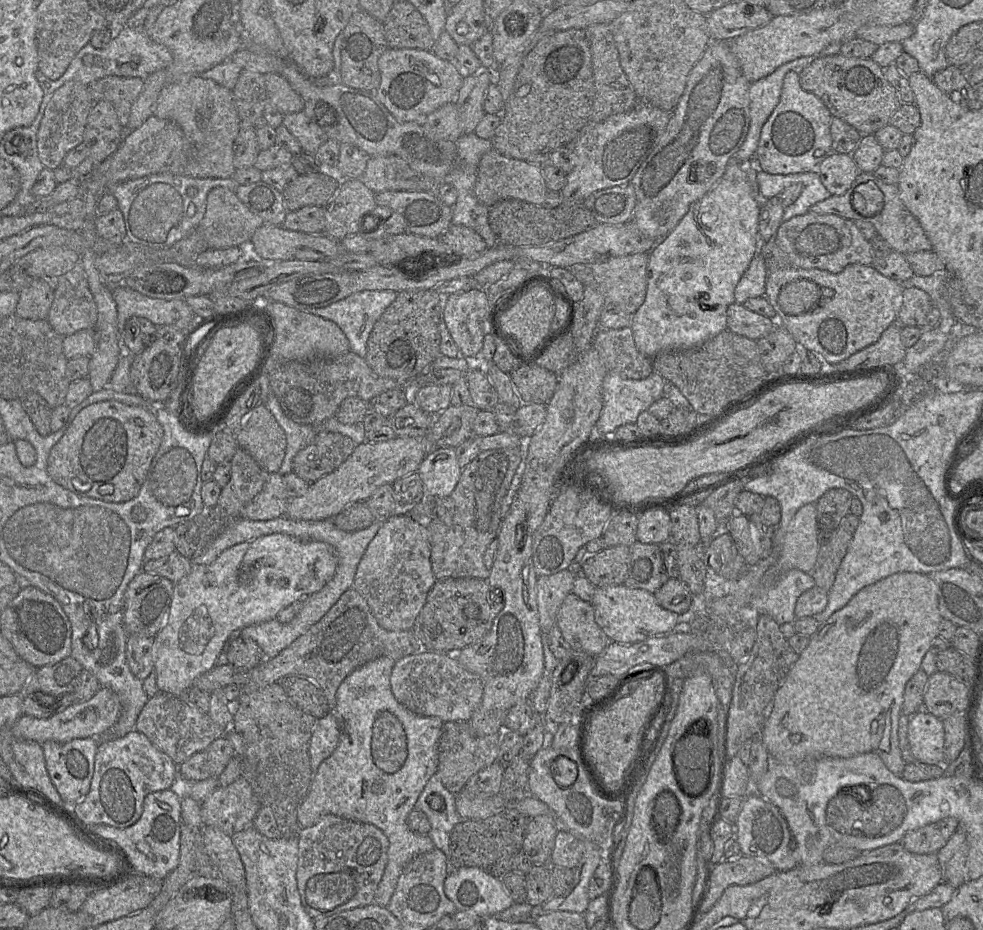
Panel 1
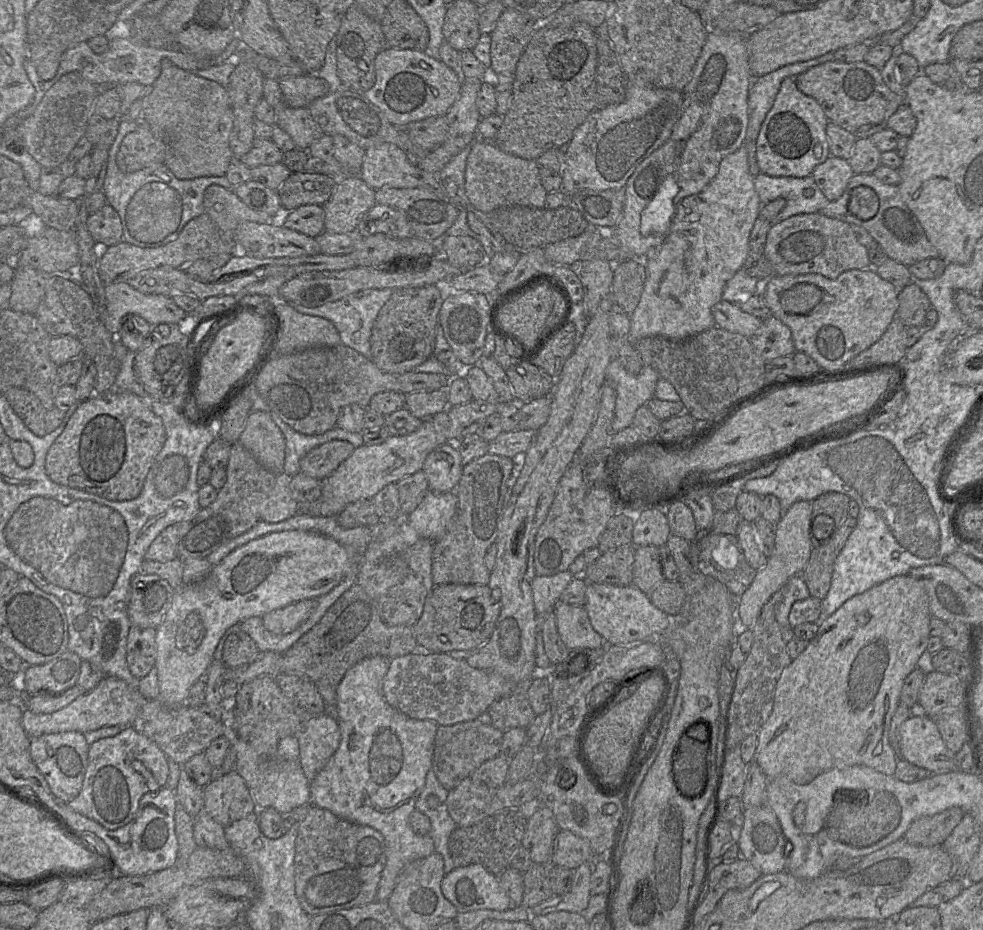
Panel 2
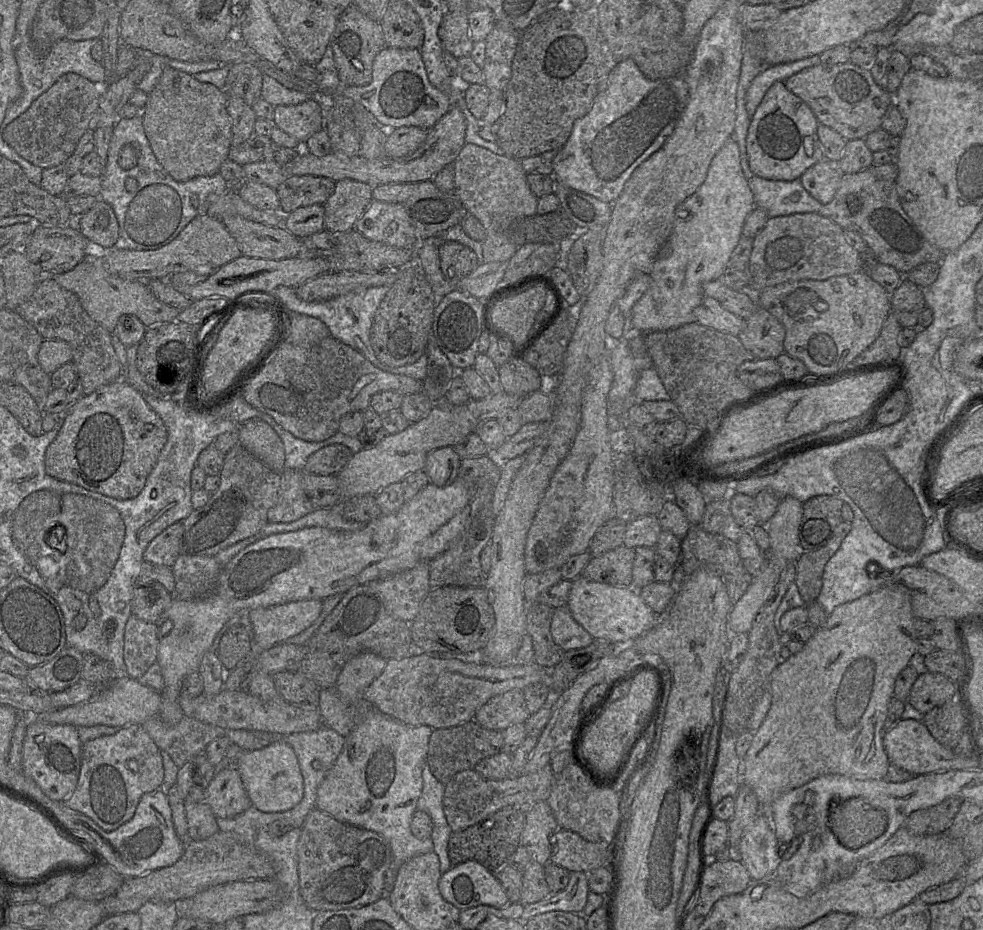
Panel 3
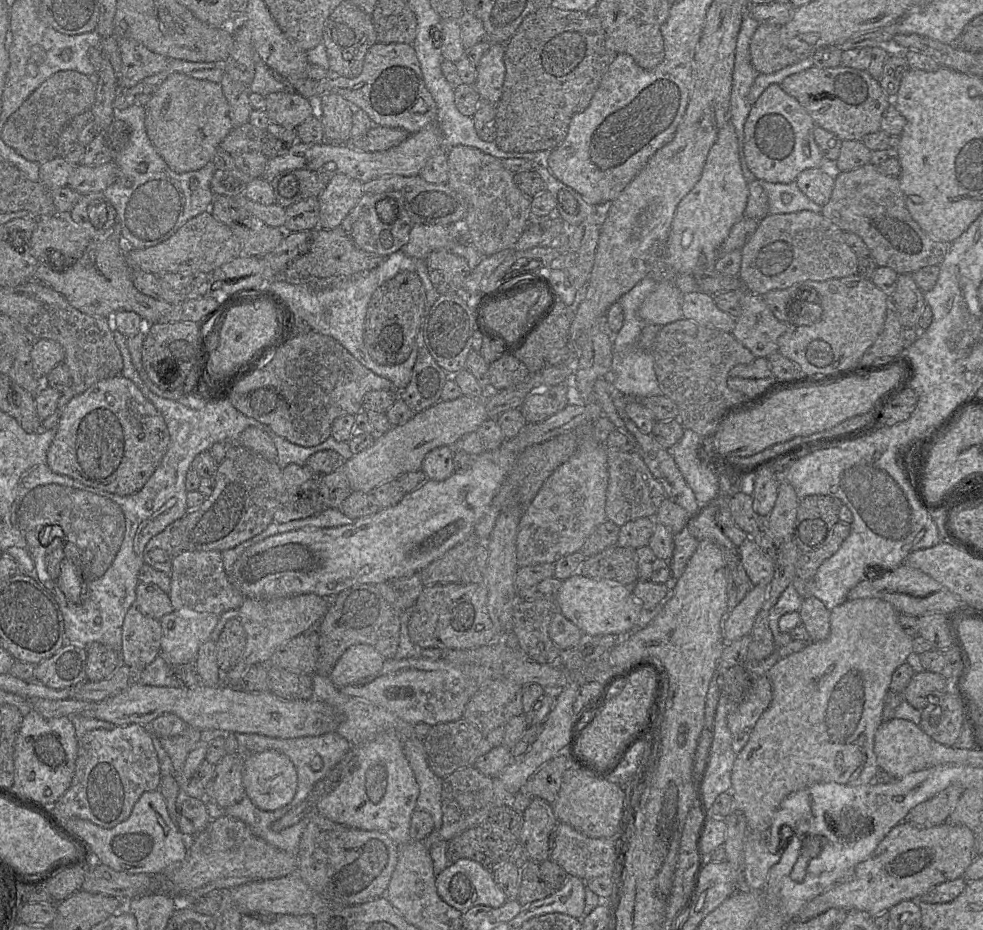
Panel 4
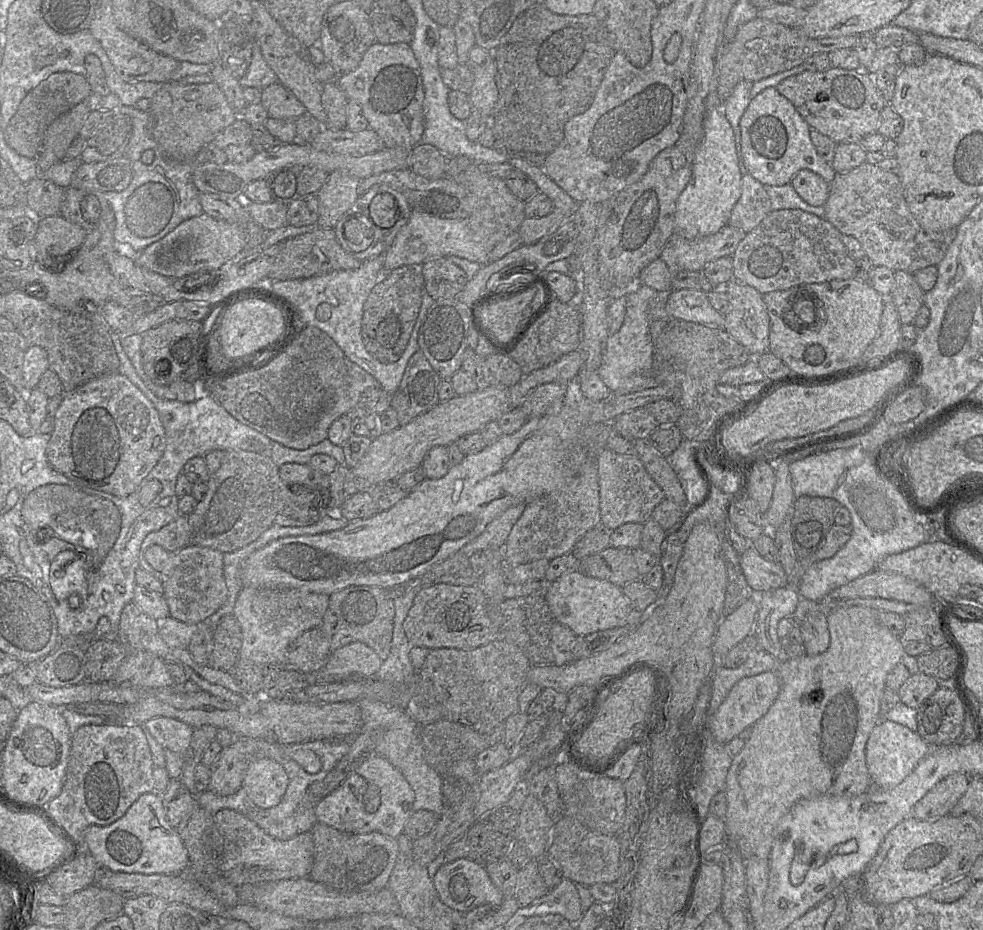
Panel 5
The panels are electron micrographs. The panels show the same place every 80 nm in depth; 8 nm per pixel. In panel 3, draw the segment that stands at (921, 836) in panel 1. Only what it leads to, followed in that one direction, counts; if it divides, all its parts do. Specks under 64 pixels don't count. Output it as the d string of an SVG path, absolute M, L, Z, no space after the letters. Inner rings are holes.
M949 797L935 806L916 810L909 815L905 826L915 835L946 833L962 801L958 797Z

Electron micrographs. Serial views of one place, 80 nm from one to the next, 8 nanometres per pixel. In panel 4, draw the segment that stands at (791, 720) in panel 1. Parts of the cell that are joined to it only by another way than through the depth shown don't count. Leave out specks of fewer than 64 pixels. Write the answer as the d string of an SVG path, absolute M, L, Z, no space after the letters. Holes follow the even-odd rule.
M877 598L846 600L830 612L830 634L826 640L810 642L800 652L779 661L767 672L772 685L772 701L752 728L750 737L742 750L736 754L732 772L730 793L733 808L743 812L750 831L768 832L774 813L781 801L790 793L817 783L835 782L847 786L860 786L872 783L880 770L874 752L874 737L883 722L882 711L884 699L889 691L893 672L906 662L912 652L913 638L904 633L897 623L898 612L888 602Z

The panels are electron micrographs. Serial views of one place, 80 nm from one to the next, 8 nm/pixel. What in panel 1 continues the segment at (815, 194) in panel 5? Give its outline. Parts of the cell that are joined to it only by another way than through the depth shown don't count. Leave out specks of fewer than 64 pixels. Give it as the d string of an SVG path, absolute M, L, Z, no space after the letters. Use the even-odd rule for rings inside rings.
M832 151L819 164L816 172L831 195L843 195L856 177L863 173L851 154Z

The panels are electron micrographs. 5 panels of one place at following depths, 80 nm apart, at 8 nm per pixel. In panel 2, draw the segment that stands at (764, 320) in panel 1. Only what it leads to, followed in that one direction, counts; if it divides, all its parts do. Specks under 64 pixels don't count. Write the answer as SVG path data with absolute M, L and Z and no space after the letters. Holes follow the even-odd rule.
M723 299L712 307L712 315L716 326L747 338L752 337L762 326L760 318Z

